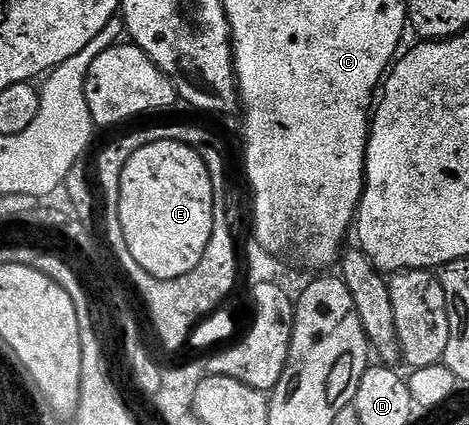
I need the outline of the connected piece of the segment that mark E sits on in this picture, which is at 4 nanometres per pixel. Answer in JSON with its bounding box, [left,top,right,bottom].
[118,140,216,279]

